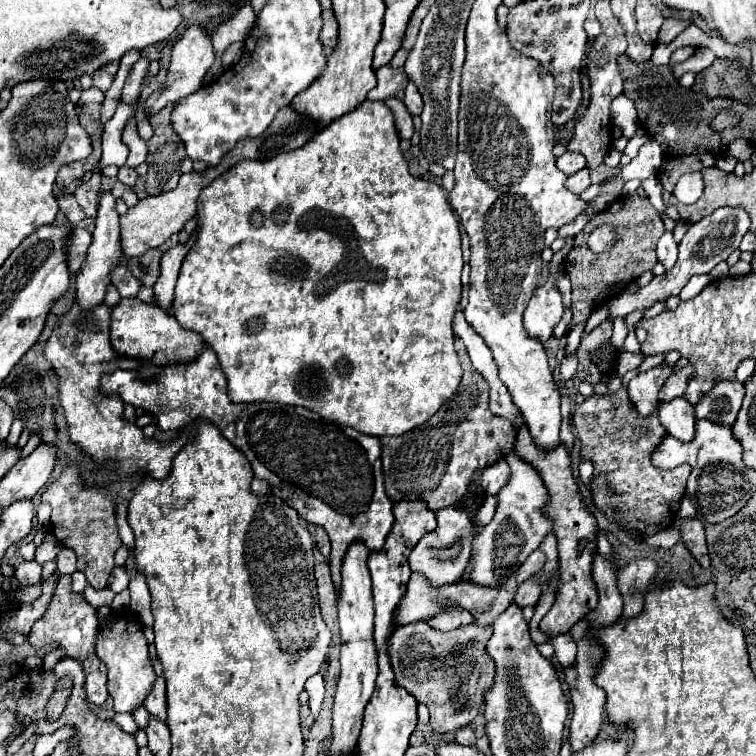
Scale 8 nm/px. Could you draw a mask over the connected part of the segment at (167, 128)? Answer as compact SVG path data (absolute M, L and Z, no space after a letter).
M167 105L155 117L149 119L155 135L147 141L147 193L157 195L161 191L173 189L179 181L179 165L185 157L185 145L171 127L171 107Z

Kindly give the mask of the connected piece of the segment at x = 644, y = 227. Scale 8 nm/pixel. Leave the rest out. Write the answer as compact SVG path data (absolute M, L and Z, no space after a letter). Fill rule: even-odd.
M639 191L633 193L631 197L629 195L621 197L609 209L605 209L603 213L599 213L587 221L585 229L575 237L575 245L569 251L565 265L563 265L563 271L567 273L567 277L571 279L571 285L573 285L573 305L571 305L573 325L585 321L595 307L601 307L617 293L623 293L627 289L627 285L633 283L643 271L651 271L655 267L655 263L657 263L655 247L663 233L665 233L665 229L663 229L661 215L651 205L647 193L639 193ZM601 223L611 223L619 233L619 241L609 251L595 255L587 247L587 237Z

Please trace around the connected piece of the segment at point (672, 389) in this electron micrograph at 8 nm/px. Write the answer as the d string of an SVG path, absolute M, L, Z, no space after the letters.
M687 363L685 367L681 367L677 373L673 373L673 375L665 381L665 385L661 387L657 399L659 399L659 401L671 401L671 399L683 395L685 389L687 389L689 379L691 379L693 375L695 375L695 367L693 367L691 363Z

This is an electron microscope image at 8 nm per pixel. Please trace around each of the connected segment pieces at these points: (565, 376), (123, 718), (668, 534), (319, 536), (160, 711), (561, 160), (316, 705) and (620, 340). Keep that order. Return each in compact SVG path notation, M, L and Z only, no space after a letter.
M576 354L565 357L561 363L561 381L566 382L572 378L572 374L577 371L578 359Z
M117 713L113 717L113 722L117 723L117 725L129 734L134 734L139 729L131 713Z
M669 527L669 529L665 529L665 531L657 533L657 535L651 535L651 537L647 537L645 541L647 541L649 545L663 547L663 549L669 549L669 547L673 547L673 545L679 541L679 533L677 533L677 529L675 529L675 527Z
M317 527L315 529L315 541L317 541L317 549L327 559L329 557L329 551L331 551L331 545L329 545L329 537L327 537L327 533L325 533L323 527Z
M157 677L151 693L145 699L145 709L151 715L159 717L159 721L165 721L165 717L167 717L167 697L165 697L165 679L163 677Z
M567 151L565 155L557 157L557 167L567 173L567 175L573 175L577 171L581 171L585 167L585 157L581 153L571 153Z
M313 675L307 685L305 691L309 693L309 709L313 713L313 717L319 717L323 699L325 699L325 685L323 685L323 677L321 675Z
M615 319L615 321L613 321L613 337L611 337L611 345L613 345L615 349L623 351L623 343L625 343L625 339L627 339L627 333L629 333L629 329L625 327L623 319Z

